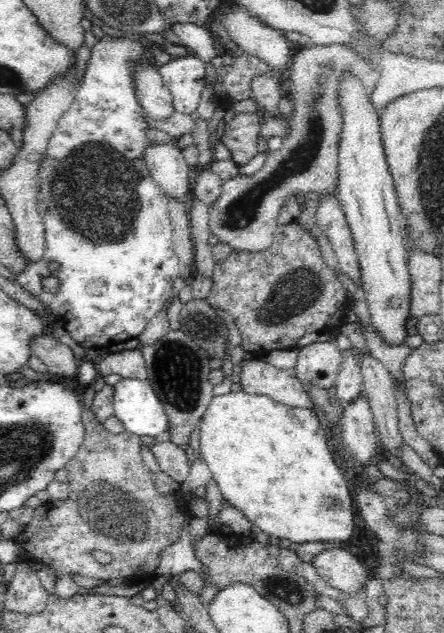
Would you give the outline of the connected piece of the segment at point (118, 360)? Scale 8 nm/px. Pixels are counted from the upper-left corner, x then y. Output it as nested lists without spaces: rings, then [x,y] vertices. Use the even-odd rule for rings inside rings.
[[[140,347],[119,351],[119,353],[105,353],[95,364],[101,376],[115,373],[123,378],[145,380],[148,377],[144,355]]]

